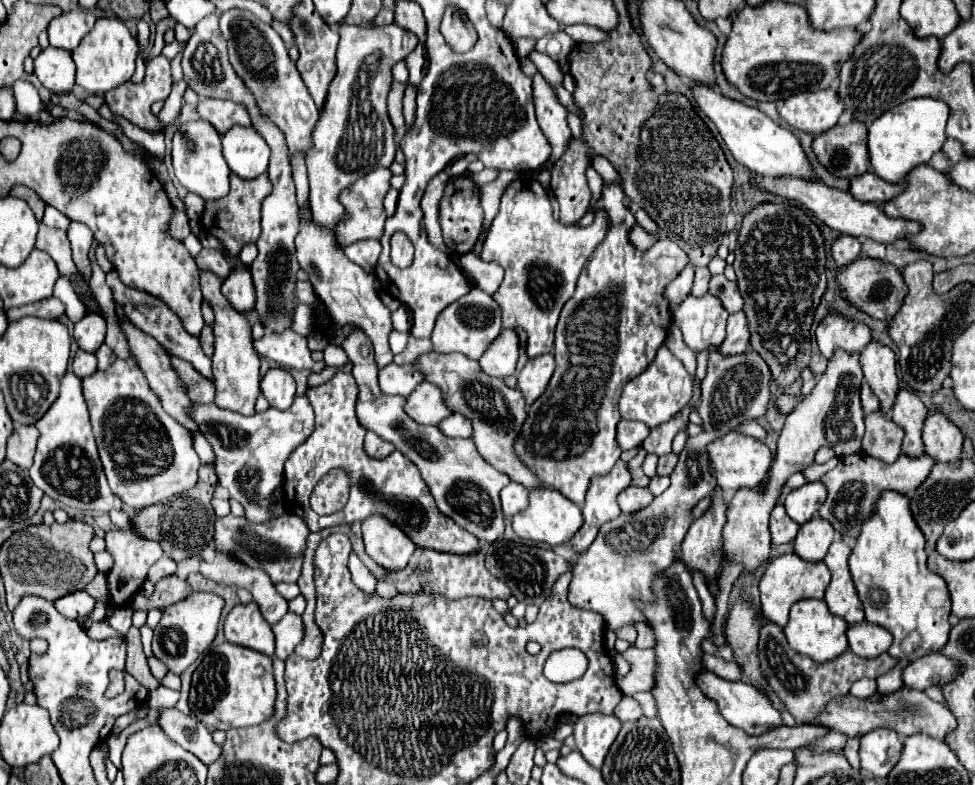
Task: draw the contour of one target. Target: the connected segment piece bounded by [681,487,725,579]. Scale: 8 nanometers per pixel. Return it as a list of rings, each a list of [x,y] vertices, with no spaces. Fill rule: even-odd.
[[[721,487],[711,493],[711,507],[703,511],[699,519],[689,527],[685,541],[681,545],[681,561],[687,569],[701,569],[705,579],[715,577],[717,557],[721,557],[721,531],[725,525],[725,501],[721,497]]]

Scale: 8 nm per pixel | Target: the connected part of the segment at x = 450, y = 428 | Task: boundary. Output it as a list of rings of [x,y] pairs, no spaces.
[[[461,413],[449,415],[445,421],[439,423],[439,429],[449,437],[471,437],[473,435],[471,421],[467,417],[463,417]]]

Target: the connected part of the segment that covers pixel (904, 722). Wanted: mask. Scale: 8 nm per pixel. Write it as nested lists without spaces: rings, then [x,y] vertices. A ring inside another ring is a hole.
[[[903,687],[903,689],[895,691],[895,693],[885,695],[883,701],[879,701],[879,703],[871,703],[867,699],[857,699],[853,695],[831,701],[827,711],[821,713],[821,717],[817,717],[817,721],[813,721],[813,723],[815,725],[817,723],[825,725],[825,727],[829,727],[833,731],[847,733],[849,737],[855,737],[859,733],[865,735],[865,733],[869,733],[873,729],[879,729],[879,727],[889,727],[889,729],[895,729],[901,737],[909,737],[909,735],[915,735],[915,733],[925,733],[925,735],[943,739],[945,733],[953,731],[957,721],[951,715],[951,711],[947,709],[947,705],[929,699],[923,691]]]

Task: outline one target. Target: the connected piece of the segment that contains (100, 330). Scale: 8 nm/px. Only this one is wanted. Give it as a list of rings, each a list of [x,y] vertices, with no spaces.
[[[85,313],[85,317],[75,323],[73,337],[83,351],[95,353],[105,339],[105,319],[101,315]]]

